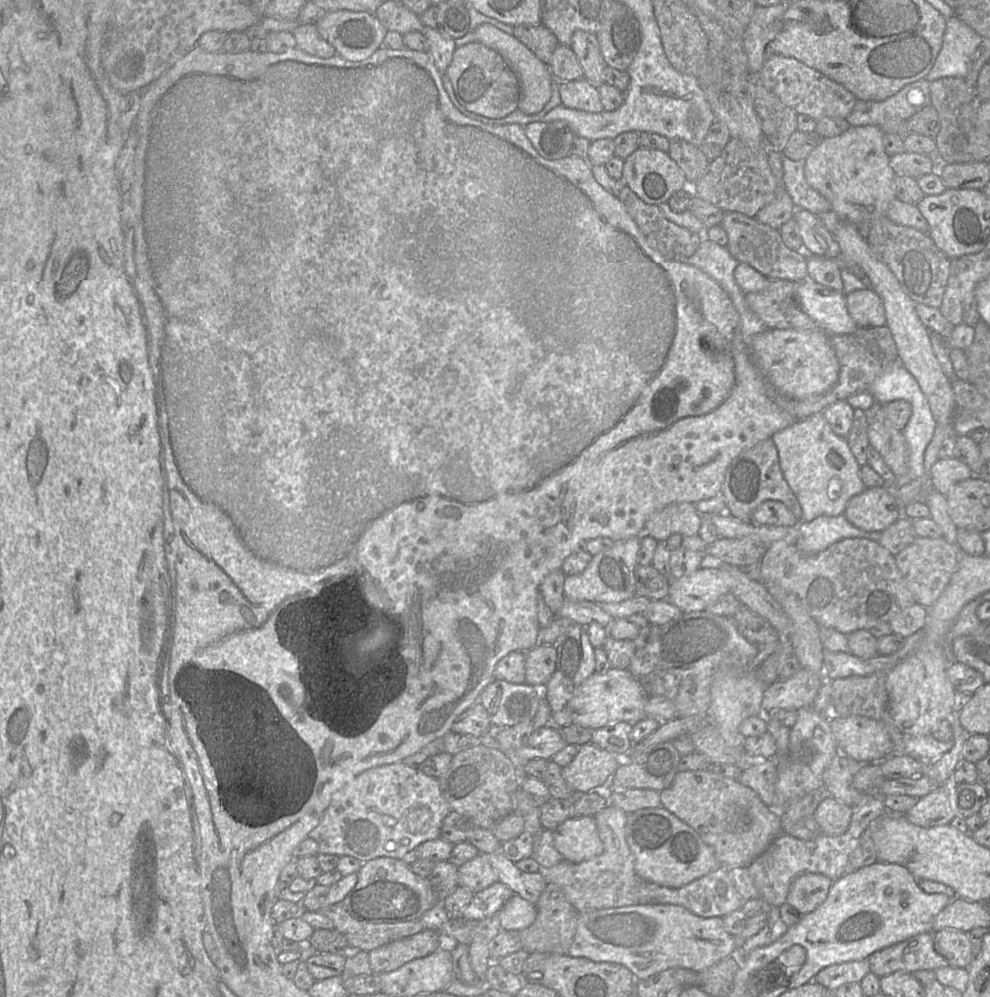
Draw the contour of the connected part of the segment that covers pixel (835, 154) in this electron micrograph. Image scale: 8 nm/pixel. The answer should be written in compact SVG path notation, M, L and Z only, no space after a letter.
M851 126L841 135L823 138L805 164L805 178L831 204L846 223L858 226L862 221L887 216L889 203L896 198L895 173L884 149L884 133L878 126Z

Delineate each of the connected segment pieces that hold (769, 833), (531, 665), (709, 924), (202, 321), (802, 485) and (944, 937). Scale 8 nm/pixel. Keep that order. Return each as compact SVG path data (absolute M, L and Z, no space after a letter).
M709 769L677 772L671 785L659 792L661 806L692 827L709 845L721 867L746 867L760 856L782 833L780 811L765 805L761 798L737 779L718 775Z
M538 644L525 652L525 680L536 688L543 688L551 678L556 663L553 645Z
M639 904L579 913L574 939L568 951L573 957L622 964L635 975L637 981L674 967L701 972L735 953L736 938L725 930L722 917L700 917L683 906L673 904Z
M249 50L249 52L247 52L247 54L244 54L244 53L243 53L243 54L242 54L242 55L246 55L246 57L251 57L251 58L248 58L248 59L245 59L245 61L242 61L242 62L235 62L235 63L229 63L229 62L225 62L225 61L218 61L218 62L208 62L208 61L201 61L201 60L197 60L197 63L195 63L195 62L194 62L194 61L196 61L196 60L194 60L194 58L193 58L193 56L192 56L192 57L191 57L191 59L189 59L189 61L187 61L187 62L186 62L186 63L184 63L184 64L183 64L183 66L182 66L182 67L181 67L181 68L179 68L179 69L178 69L178 70L177 70L177 71L176 71L176 72L175 72L175 74L171 74L171 75L172 75L172 76L170 76L170 77L169 77L169 78L168 78L168 79L166 79L166 80L165 80L165 79L164 79L164 78L165 78L165 77L162 77L162 76L160 76L160 77L159 77L159 78L158 78L158 79L156 79L156 80L155 80L155 81L154 81L154 82L152 82L152 83L151 83L151 84L150 84L150 85L149 85L149 86L147 86L147 87L146 87L146 88L144 88L144 89L143 89L143 90L141 90L141 99L144 99L144 98L145 98L145 97L152 97L152 101L151 101L151 102L150 102L150 105L151 105L151 106L152 106L152 105L153 105L153 102L155 102L155 104L154 104L154 105L155 105L155 108L162 108L162 121L160 121L160 125L158 125L158 123L157 123L157 122L153 122L153 123L152 123L152 125L151 125L151 135L150 135L150 142L149 142L149 146L148 146L148 149L147 149L147 167L146 167L146 181L145 181L145 230L146 230L146 235L147 235L147 243L148 243L148 248L149 248L149 259L150 259L150 262L151 262L151 272L153 272L153 273L154 273L154 278L155 278L155 280L156 280L156 286L157 286L157 292L158 292L158 295L159 295L159 297L160 297L160 299L161 299L161 301L162 301L162 304L163 304L163 306L164 306L164 309L165 309L165 311L166 311L166 316L167 316L167 324L166 324L166 337L165 337L165 340L164 340L164 346L163 346L163 348L162 348L162 357L161 357L161 382L160 382L160 385L159 385L159 412L158 412L158 414L159 414L159 419L162 419L162 422L163 422L163 423L162 423L162 437L161 437L161 443L162 443L162 470L163 470L163 476L164 476L164 469L165 469L165 475L167 475L167 476L168 476L168 477L170 477L170 473L169 473L169 465L167 465L167 464L169 464L169 448L172 448L172 451L173 451L173 456L175 456L175 457L173 457L173 464L174 464L174 470L175 470L175 472L176 472L176 478L177 478L177 476L181 476L181 477L182 477L182 478L183 478L183 480L184 480L184 481L185 481L185 482L186 482L186 484L187 484L187 485L188 485L188 486L189 486L189 487L190 487L190 488L191 488L191 489L192 489L192 490L193 490L193 491L194 491L194 492L195 492L195 493L196 493L196 494L197 494L197 495L199 495L199 496L200 496L200 497L202 497L202 498L203 498L203 499L205 499L205 500L207 500L207 501L211 501L211 502L213 502L213 503L216 503L216 504L217 504L217 505L219 505L219 506L220 506L220 507L221 507L221 508L222 508L222 509L223 509L223 510L224 510L224 511L225 511L225 512L226 512L226 513L227 513L227 514L228 514L228 515L229 515L229 516L230 516L230 517L231 517L231 518L232 518L232 520L233 520L233 521L234 521L234 523L235 523L235 525L236 525L236 528L237 528L237 529L238 529L238 531L239 531L239 534L240 534L240 536L241 536L241 538L242 538L242 540L243 540L243 541L244 541L244 543L245 543L245 544L246 544L246 545L247 545L247 547L248 547L248 548L249 548L249 549L250 549L250 550L251 550L251 551L252 551L252 552L253 552L253 553L254 553L254 554L255 554L255 555L256 555L256 556L258 556L258 557L259 557L259 558L261 558L261 559L263 559L263 560L265 560L265 561L269 561L269 562L273 562L273 563L277 563L277 564L279 564L279 565L282 565L282 566L284 566L284 567L288 567L288 568L291 568L291 569L295 569L295 570L298 570L298 571L314 571L314 570L318 570L318 569L321 569L321 568L324 568L324 567L327 567L327 566L329 566L329 565L332 565L332 564L333 564L333 563L335 563L335 562L336 562L336 561L338 561L338 560L340 560L340 559L341 559L341 558L343 558L343 557L344 557L344 556L345 556L345 555L346 555L346 554L347 554L347 553L348 553L348 552L349 552L349 551L350 551L350 550L351 550L351 549L352 549L352 548L353 548L353 546L354 546L354 545L355 545L355 544L356 544L356 542L357 542L357 541L358 541L358 539L359 539L359 537L360 537L360 536L361 536L361 534L362 534L362 533L363 533L363 532L364 532L364 530L365 530L365 529L366 529L366 528L367 528L367 526L368 526L368 525L369 525L369 524L370 524L370 523L371 523L371 522L372 522L372 521L373 521L373 520L374 520L374 519L375 519L375 518L377 518L377 517L378 517L378 516L380 516L380 515L381 515L381 514L382 514L382 513L384 513L384 512L386 512L386 511L387 511L387 510L389 510L389 509L391 509L391 508L393 508L393 507L394 507L394 506L396 506L396 505L398 505L398 504L400 504L400 503L403 503L403 502L405 502L405 501L408 501L408 500L412 500L412 499L416 499L416 498L421 498L421 497L423 497L423 496L442 496L442 497L446 497L446 498L451 498L451 499L453 499L453 500L456 500L456 501L459 501L459 502L463 502L463 503L469 503L469 502L481 502L481 501L483 501L483 500L486 500L486 499L488 499L488 498L489 498L489 497L491 497L491 496L493 496L493 495L496 495L496 494L498 494L498 493L500 493L500 492L502 492L502 491L505 491L505 490L508 490L508 489L524 489L524 488L528 488L528 487L530 487L530 486L532 486L532 485L534 485L534 484L536 484L536 483L537 483L537 482L539 482L539 481L541 481L541 480L542 480L542 479L544 479L544 478L546 478L546 477L548 477L548 476L550 476L550 475L551 475L551 474L553 474L553 473L555 473L555 472L556 472L556 471L559 471L559 470L560 470L560 469L561 469L561 468L563 468L563 467L564 467L564 466L566 466L566 465L567 465L567 464L569 464L569 463L570 463L570 462L571 462L571 461L572 461L572 460L574 460L574 459L575 459L575 458L576 458L576 457L577 457L577 456L578 456L578 455L579 455L579 454L580 454L580 453L581 453L581 452L582 452L582 450L583 450L583 449L585 449L585 448L586 448L586 447L587 447L587 446L588 446L588 445L589 445L589 444L590 444L590 443L591 443L591 442L592 442L592 441L593 441L593 440L594 440L594 439L596 439L596 438L597 438L597 437L598 437L598 436L599 436L599 435L600 435L600 434L602 434L602 433L603 433L603 432L605 432L605 431L606 431L606 430L608 430L608 429L609 429L609 428L611 428L611 427L612 427L612 426L613 426L613 425L614 425L614 424L616 424L616 423L617 423L617 422L618 422L618 421L619 421L619 420L620 420L620 419L621 419L621 418L622 418L622 417L623 417L623 416L624 416L624 415L625 415L625 414L626 414L626 413L627 413L627 412L628 412L628 411L629 411L629 410L630 410L630 408L631 408L631 406L632 406L632 405L633 405L633 404L634 404L634 403L635 403L635 402L636 402L636 400L637 400L637 398L638 398L638 396L639 396L639 394L640 394L640 392L641 392L641 390L644 390L644 388L645 388L645 386L646 386L646 385L647 385L647 383L648 383L648 382L649 382L649 381L651 381L651 379L652 379L652 378L653 378L653 377L654 377L654 376L655 376L655 375L656 375L656 374L657 374L657 373L658 373L658 372L659 372L659 370L660 370L660 368L661 368L661 366L662 366L662 365L663 365L663 363L664 363L664 361L665 361L665 358L666 358L666 356L667 356L667 354L668 354L668 351L669 351L669 349L670 349L670 347L671 347L671 345L672 345L672 342L673 342L673 340L674 340L674 312L671 312L671 291L670 291L670 287L669 287L669 285L668 285L668 282L667 282L667 279L666 279L666 276L665 276L665 274L664 274L664 272L663 272L663 271L662 271L662 269L661 269L661 268L660 268L660 267L659 267L659 266L658 266L658 265L656 265L656 264L655 264L655 263L654 263L654 262L653 262L653 260L651 260L651 259L650 259L650 258L649 258L649 257L648 257L648 256L647 256L647 255L646 255L646 254L645 254L645 253L644 253L644 251L643 251L643 250L642 250L642 248L641 248L641 247L640 247L640 246L639 246L639 245L638 245L638 244L637 244L637 243L636 243L636 241L635 241L635 240L634 240L634 239L633 239L633 238L631 238L631 237L630 237L630 236L629 236L629 235L627 235L627 234L626 234L626 233L624 233L624 232L622 232L622 231L620 231L620 230L619 230L619 229L617 229L617 228L615 228L615 227L613 227L613 226L611 226L611 225L610 225L610 224L609 224L609 223L607 223L607 222L606 222L606 221L605 221L605 220L604 220L604 219L602 219L602 218L601 218L601 217L600 217L600 215L599 215L599 214L598 214L598 212L597 212L597 211L596 211L596 210L595 210L595 208L594 208L594 207L593 207L593 205L592 205L592 203L591 203L591 201L590 201L590 200L589 200L589 198L588 198L588 197L587 197L587 196L586 196L586 195L585 195L585 194L584 194L584 193L583 193L583 192L582 192L582 191L581 191L581 190L580 190L580 189L579 189L579 188L577 188L577 187L576 187L576 186L574 186L574 185L573 185L573 184L572 184L572 183L570 183L570 182L569 182L569 181L568 181L568 180L566 180L566 179L565 179L565 178L564 178L564 177L562 177L562 176L559 176L559 175L557 175L557 174L555 174L555 173L554 173L554 172L553 172L553 171L551 171L551 170L550 170L550 169L548 169L548 168L546 168L546 167L544 167L544 166L543 166L543 165L541 165L541 164L540 164L540 163L538 163L538 162L537 162L537 161L536 161L536 160L534 160L534 159L533 159L533 158L532 158L532 157L531 157L531 156L530 156L530 155L529 155L529 154L528 154L528 153L527 153L527 152L525 152L525 151L524 151L524 150L522 150L522 149L520 149L520 148L518 148L518 147L516 147L516 146L515 146L515 145L513 145L513 144L511 144L511 143L509 143L509 142L507 142L507 141L506 141L506 140L503 140L503 139L501 139L501 138L499 138L499 137L497 137L497 136L495 136L495 135L493 135L493 134L491 134L491 133L489 133L489 132L488 132L488 131L484 131L484 130L482 130L482 129L480 129L480 128L477 128L477 127L461 127L461 126L457 126L457 125L455 125L455 124L453 124L453 123L451 123L451 122L449 122L449 121L448 121L448 120L447 120L447 117L446 117L446 116L445 116L445 114L444 114L444 111L443 111L443 110L442 110L442 109L441 109L441 107L440 107L440 104L439 104L439 93L442 93L442 92L444 92L444 90L443 90L443 88L442 88L442 86L441 86L441 84L440 84L440 82L439 82L439 79L438 79L438 78L437 78L437 74L438 74L438 73L439 73L439 71L438 71L438 69L437 69L437 68L436 68L436 66L435 66L435 64L434 64L434 61L433 61L433 58L432 58L432 56L431 56L431 54L430 54L430 53L429 53L429 52L426 52L426 56L427 56L427 57L426 57L426 59L420 59L420 60L417 60L417 61L416 61L416 63L415 63L415 65L414 65L414 63L412 63L412 62L410 62L410 63L411 63L411 67L410 67L410 68L406 68L406 67L402 67L402 65L401 65L401 63L397 63L397 59L392 59L392 60L389 60L389 59L386 59L386 60L382 60L382 59L383 59L383 57L380 57L380 59L379 59L379 61L378 61L378 62L377 62L377 63L376 63L376 64L375 64L375 65L374 65L374 66L373 66L373 67L372 67L372 68L371 68L371 69L369 69L369 66L368 66L368 67L366 67L366 68L361 68L361 69L346 69L346 70L344 70L344 69L340 69L340 70L338 70L338 69L336 69L336 68L337 68L337 66L336 66L336 64L337 64L337 63L335 63L335 64L333 64L333 65L331 65L331 66L321 66L321 65L313 65L313 64L311 64L311 63L306 63L306 62L305 62L305 65L303 65L303 64L301 64L301 59L300 59L300 61L297 61L297 57L296 57L296 59L292 59L292 60L291 60L291 57L292 57L292 56L295 56L295 55L290 55L290 52L288 52L288 53L281 53L281 54L282 54L282 56L279 56L279 59L278 59L278 60L284 60L284 61L281 61L281 62L273 62L273 61L269 61L269 60L266 60L266 61L252 61L252 60L251 60L251 59L257 59L257 58L258 58L258 60L265 60L265 55L260 55L260 54L259 54L259 53L256 53L256 52L253 52L253 51L251 51L251 50Z
M822 414L794 422L791 426L775 433L773 443L778 450L780 468L790 489L795 494L801 506L801 520L810 522L819 516L838 516L844 513L849 500L862 493L864 486L860 475L860 467L853 456L847 439L836 435Z
M944 928L933 932L935 950L940 953L951 967L967 967L974 958L968 933L955 929Z

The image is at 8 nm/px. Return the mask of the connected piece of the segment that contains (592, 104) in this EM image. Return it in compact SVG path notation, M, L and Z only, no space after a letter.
M585 78L573 81L560 81L558 90L562 104L568 108L588 112L601 112L604 107L598 89Z

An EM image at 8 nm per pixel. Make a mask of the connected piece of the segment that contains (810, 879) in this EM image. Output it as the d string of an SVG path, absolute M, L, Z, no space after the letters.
M803 873L790 885L786 903L802 915L813 912L827 898L833 881L822 874Z

